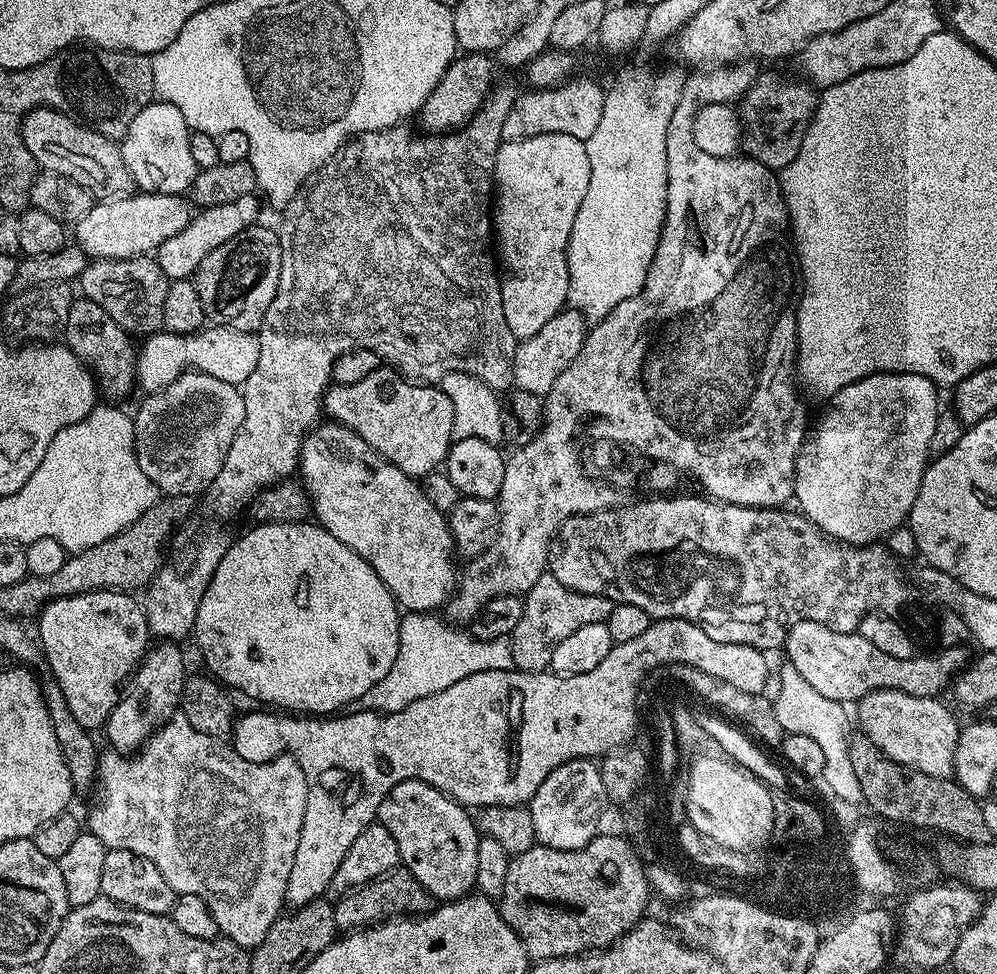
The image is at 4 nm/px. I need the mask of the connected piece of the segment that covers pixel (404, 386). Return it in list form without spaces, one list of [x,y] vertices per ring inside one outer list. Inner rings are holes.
[[[379,366],[353,385],[333,383],[324,393],[322,412],[329,421],[354,430],[375,452],[413,478],[437,471],[454,443],[450,398],[439,387],[413,382],[388,366]]]

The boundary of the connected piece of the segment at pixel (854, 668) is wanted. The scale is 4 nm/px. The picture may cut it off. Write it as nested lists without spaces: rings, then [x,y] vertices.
[[[803,620],[788,629],[782,648],[788,651],[787,663],[792,664],[822,698],[837,700],[843,705],[847,705],[848,700],[859,702],[868,692],[880,690],[901,691],[918,698],[939,697],[940,691],[944,687],[947,689],[970,663],[968,648],[964,646],[941,647],[933,656],[917,654],[910,658],[894,658],[866,642],[859,631],[830,630],[830,626],[813,620]]]

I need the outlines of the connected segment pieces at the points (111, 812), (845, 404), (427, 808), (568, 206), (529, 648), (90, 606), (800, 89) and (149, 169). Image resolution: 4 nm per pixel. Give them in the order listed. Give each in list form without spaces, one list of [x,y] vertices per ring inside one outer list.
[[[177,714],[167,720],[157,732],[152,733],[144,741],[135,754],[121,754],[115,750],[109,751],[109,753],[109,756],[104,754],[100,757],[98,773],[98,788],[101,788],[100,801],[97,802],[96,809],[92,812],[91,832],[103,842],[107,849],[121,848],[130,850],[142,858],[150,858],[150,862],[154,862],[154,866],[158,866],[162,878],[166,878],[166,882],[170,882],[170,886],[177,894],[196,894],[202,898],[217,922],[221,937],[233,940],[238,946],[249,950],[258,947],[262,938],[266,938],[270,926],[274,926],[274,922],[279,920],[282,915],[280,906],[284,906],[286,902],[284,899],[286,886],[290,880],[294,854],[298,854],[298,838],[302,838],[302,822],[306,818],[308,783],[298,762],[291,756],[285,755],[265,764],[246,762],[246,758],[242,758],[223,739],[207,736],[194,730],[194,726],[190,726],[190,722],[182,714]]]
[[[876,372],[873,376],[862,378],[858,382],[850,382],[850,386],[842,386],[827,401],[828,409],[820,416],[820,421],[815,421],[814,427],[809,431],[804,445],[800,448],[800,453],[796,459],[796,495],[794,497],[799,511],[804,513],[804,517],[814,526],[818,526],[826,536],[832,537],[845,544],[863,546],[883,541],[889,532],[901,527],[907,521],[910,510],[914,506],[914,498],[918,498],[920,483],[924,477],[924,469],[930,463],[928,447],[930,438],[934,438],[934,430],[938,422],[938,414],[942,407],[942,401],[936,397],[937,385],[927,380],[922,374],[913,372]]]
[[[407,780],[386,794],[380,803],[378,822],[386,826],[394,842],[398,842],[401,865],[414,874],[437,901],[461,900],[476,888],[481,835],[465,805],[426,782]]]
[[[538,134],[501,143],[494,181],[494,248],[498,253],[502,314],[506,314],[506,326],[517,341],[538,334],[569,303],[568,243],[589,186],[590,154],[586,154],[585,141],[570,138],[570,134]]]
[[[545,574],[530,586],[530,590],[523,595],[524,605],[522,606],[522,619],[518,626],[510,633],[510,650],[512,651],[512,668],[517,672],[543,672],[552,663],[554,646],[562,642],[562,638],[574,634],[574,630],[579,630],[581,626],[591,626],[593,622],[607,624],[611,610],[614,605],[613,600],[606,598],[602,594],[582,594],[578,590],[570,590],[570,586],[562,586],[558,578],[550,574]]]
[[[83,592],[51,600],[40,609],[39,620],[38,643],[43,659],[46,664],[48,660],[51,679],[56,680],[62,694],[66,694],[66,703],[75,720],[89,730],[103,729],[122,695],[122,685],[131,677],[150,647],[150,633],[141,601],[127,592]]]
[[[760,74],[749,92],[740,97],[738,115],[742,125],[742,148],[752,155],[749,157],[755,163],[782,170],[790,166],[798,154],[808,124],[816,112],[818,99],[817,89],[800,80],[779,80],[776,76]]]
[[[163,102],[147,104],[138,118],[130,122],[130,130],[126,130],[119,146],[126,170],[130,170],[139,191],[178,196],[191,189],[198,169],[190,154],[190,129],[178,106]]]

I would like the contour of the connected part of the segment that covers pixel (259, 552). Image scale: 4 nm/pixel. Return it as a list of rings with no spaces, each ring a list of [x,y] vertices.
[[[269,522],[252,526],[245,536],[240,536],[229,543],[226,554],[218,562],[218,570],[198,606],[198,618],[194,629],[194,641],[200,647],[200,656],[209,673],[221,685],[229,689],[250,694],[250,698],[260,701],[261,705],[271,706],[276,710],[287,710],[292,714],[311,714],[321,718],[329,714],[339,713],[349,706],[355,705],[370,690],[370,686],[378,686],[382,678],[394,666],[394,658],[398,658],[398,638],[400,637],[401,609],[392,591],[378,578],[378,574],[350,546],[338,542],[334,534],[330,534],[319,523],[311,522]]]

